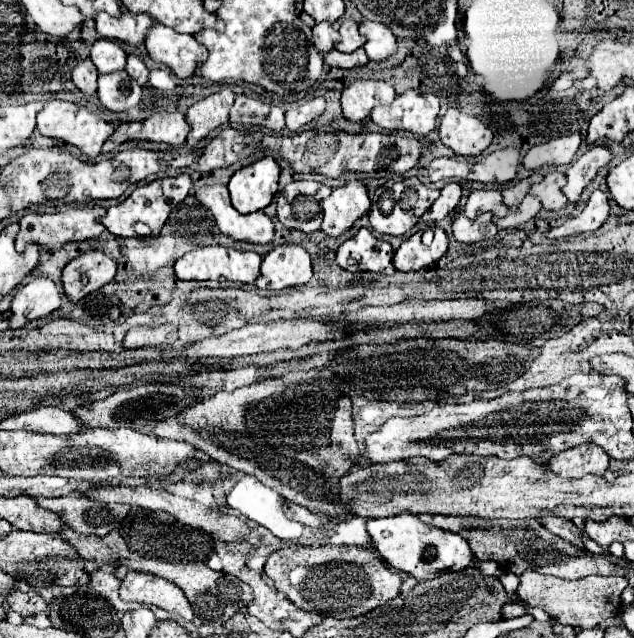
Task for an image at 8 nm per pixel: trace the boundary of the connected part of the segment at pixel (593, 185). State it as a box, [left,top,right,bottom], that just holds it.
[579,172,608,203]

